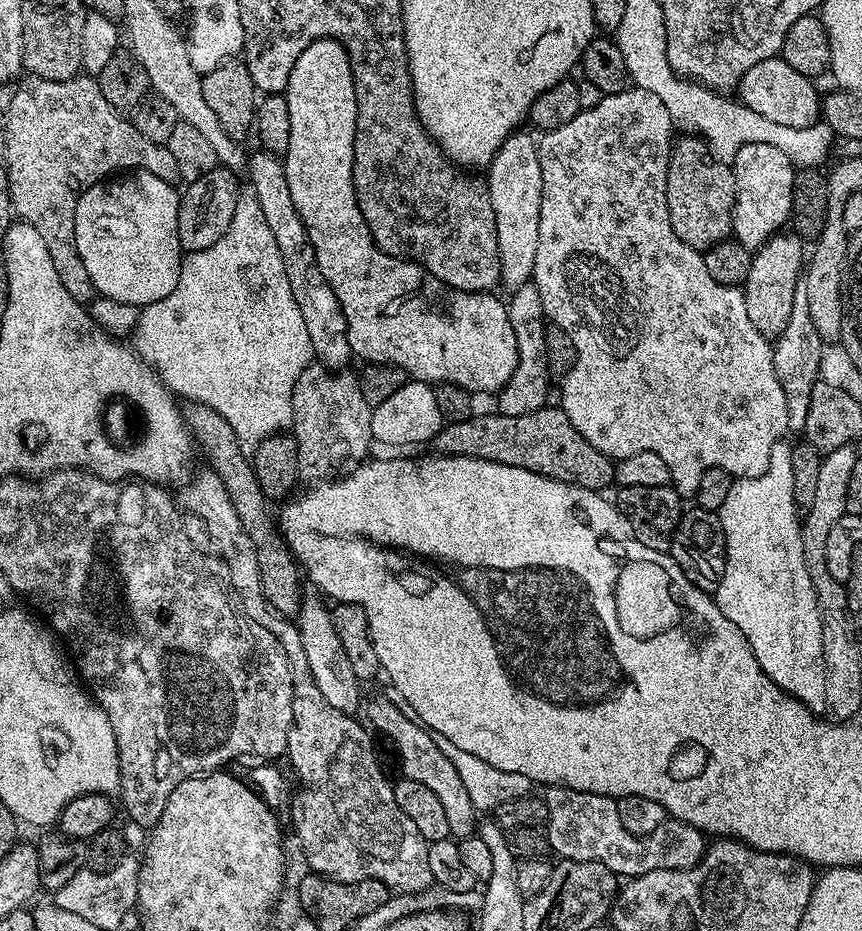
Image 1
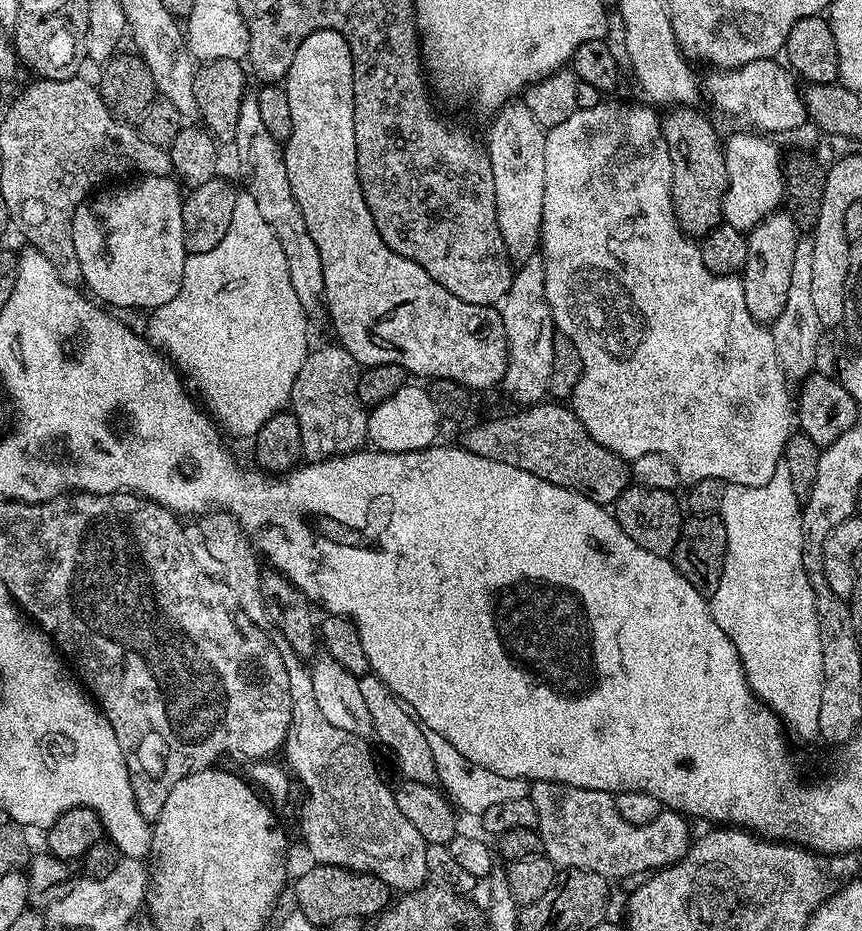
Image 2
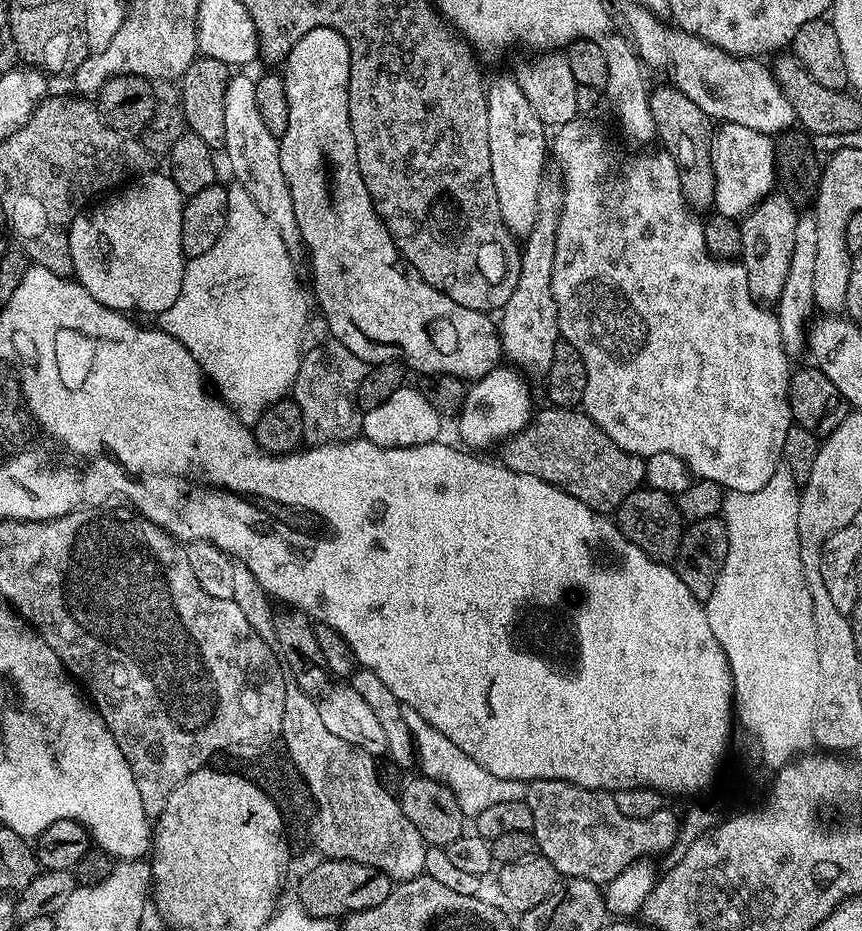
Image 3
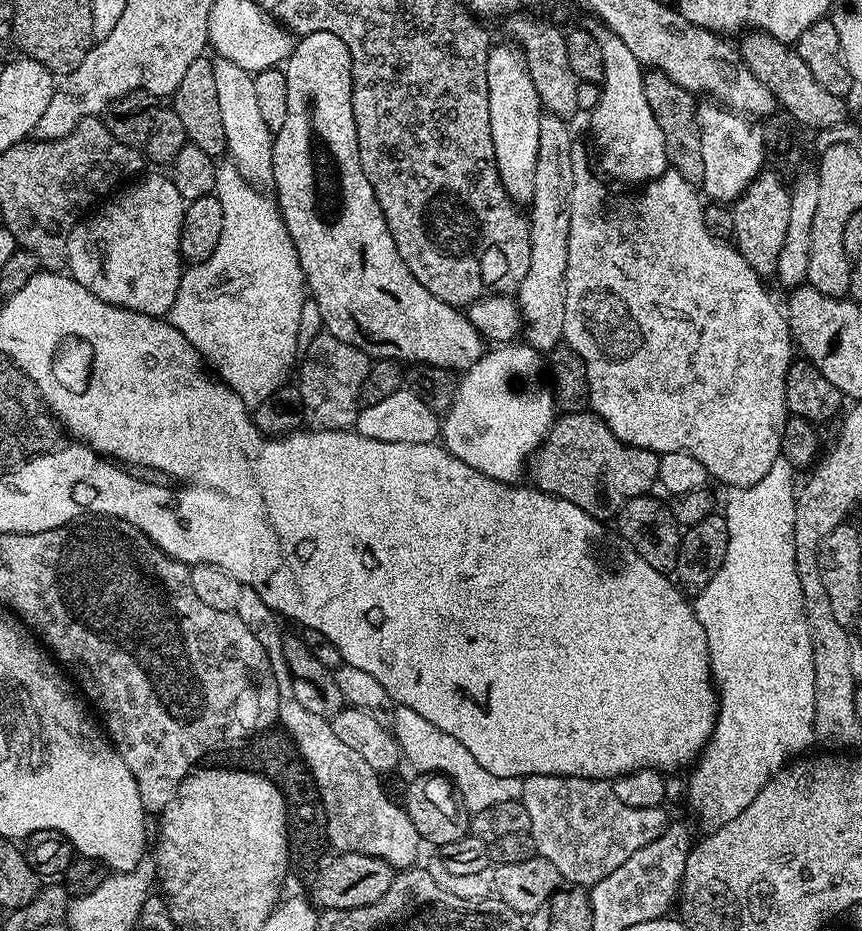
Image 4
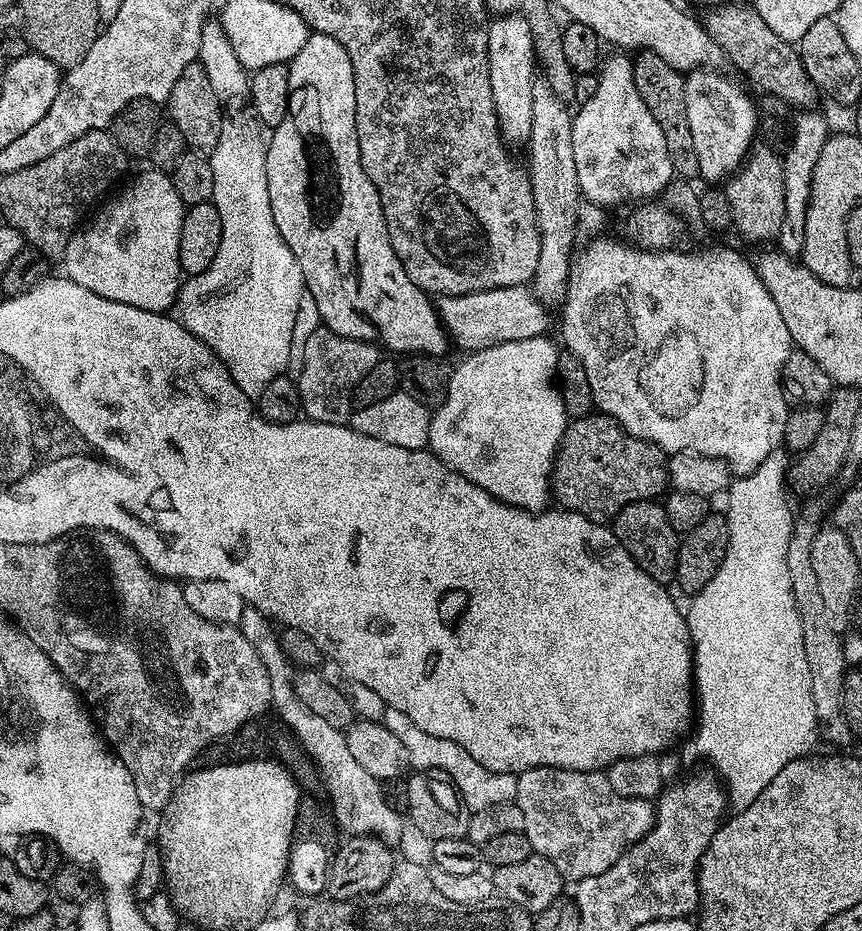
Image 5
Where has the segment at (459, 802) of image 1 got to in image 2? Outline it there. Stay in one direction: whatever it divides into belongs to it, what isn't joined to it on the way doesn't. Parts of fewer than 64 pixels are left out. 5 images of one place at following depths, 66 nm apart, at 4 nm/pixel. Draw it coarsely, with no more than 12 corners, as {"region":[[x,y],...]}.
{"region":[[375,674],[359,677],[375,739],[404,780],[437,783],[424,728]]}

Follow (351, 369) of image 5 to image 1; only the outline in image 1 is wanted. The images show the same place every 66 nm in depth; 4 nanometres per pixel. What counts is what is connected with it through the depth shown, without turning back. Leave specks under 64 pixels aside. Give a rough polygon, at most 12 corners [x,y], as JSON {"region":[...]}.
{"region":[[313,362],[292,391],[299,476],[317,484],[373,447],[373,405]]}

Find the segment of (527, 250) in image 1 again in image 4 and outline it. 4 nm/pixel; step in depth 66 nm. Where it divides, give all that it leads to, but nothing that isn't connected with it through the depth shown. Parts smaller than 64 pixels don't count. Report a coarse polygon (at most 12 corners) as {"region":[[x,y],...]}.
{"region":[[515,43],[486,58],[490,138],[504,195],[528,206],[538,90]]}

